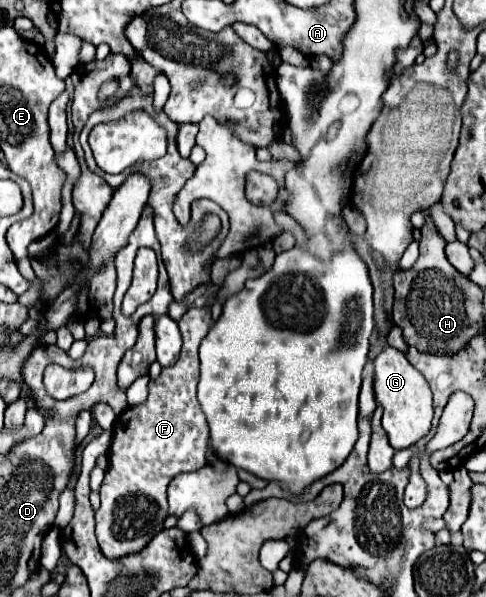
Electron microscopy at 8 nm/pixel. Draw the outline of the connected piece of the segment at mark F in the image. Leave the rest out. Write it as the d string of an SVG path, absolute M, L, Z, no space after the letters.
M189 308L185 316L179 320L181 336L183 336L183 350L179 360L161 370L157 380L149 380L149 396L147 402L135 408L127 408L123 414L117 416L113 426L113 444L109 448L109 468L105 472L105 480L101 484L101 508L95 512L97 520L97 540L107 558L123 558L127 554L141 552L149 540L161 532L163 520L167 518L167 484L175 474L199 470L207 464L205 452L209 446L209 428L205 416L199 408L197 400L197 382L199 382L199 356L197 348L201 340L207 336L211 324L211 308Z

